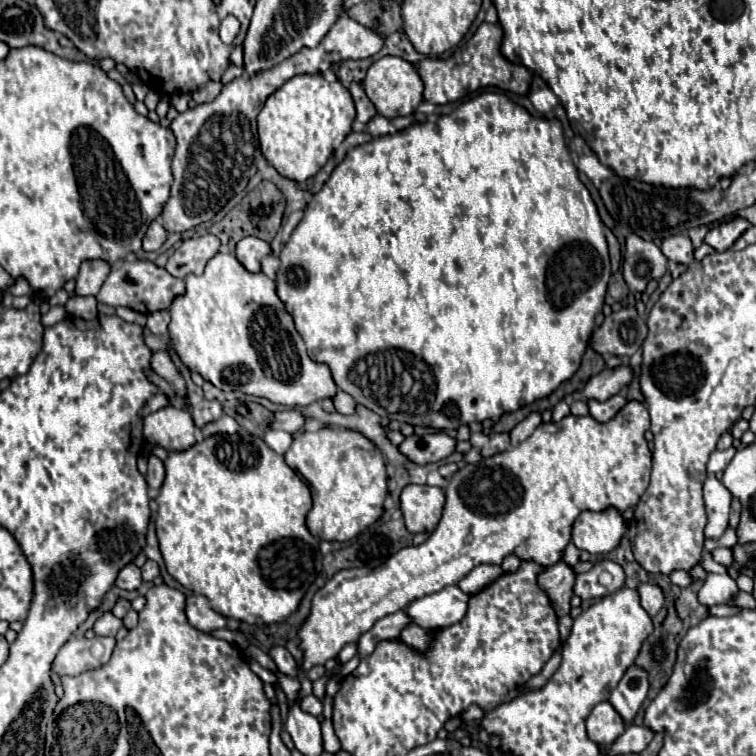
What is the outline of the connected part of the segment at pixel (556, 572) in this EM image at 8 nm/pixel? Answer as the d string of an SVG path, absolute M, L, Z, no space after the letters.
M559 561L553 567L547 567L539 575L537 581L539 581L541 591L545 591L545 595L553 603L555 613L559 617L567 615L569 613L569 601L573 597L573 583L575 583L573 569L569 565L565 565L563 561Z

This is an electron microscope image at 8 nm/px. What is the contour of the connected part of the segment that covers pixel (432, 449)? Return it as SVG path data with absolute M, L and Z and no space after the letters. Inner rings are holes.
M435 433L435 435L411 435L407 437L399 449L403 455L407 455L413 463L427 465L435 461L443 461L455 451L457 439L445 435L445 433Z

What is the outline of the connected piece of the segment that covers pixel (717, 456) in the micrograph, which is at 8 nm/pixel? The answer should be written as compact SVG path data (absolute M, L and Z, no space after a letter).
M729 447L725 451L719 451L715 449L709 457L709 463L707 463L707 473L717 473L717 471L723 471L727 467L727 463L733 459L735 455L735 447Z

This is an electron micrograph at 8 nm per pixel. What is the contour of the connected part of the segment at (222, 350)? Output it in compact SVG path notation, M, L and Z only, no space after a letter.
M217 253L207 265L205 265L205 271L201 275L187 275L185 277L185 285L187 285L187 291L183 297L177 297L171 305L171 323L169 323L169 335L171 335L171 341L173 341L173 347L179 355L179 359L183 361L185 367L189 367L191 371L197 371L205 381L211 381L217 389L229 393L229 391L241 391L241 393L247 393L247 395L255 395L255 397L265 397L269 399L271 403L277 403L277 405L285 405L285 407L303 407L303 405L309 405L313 401L321 401L325 397L333 397L335 391L337 391L337 385L331 377L331 371L325 363L317 363L313 359L309 359L307 351L305 351L305 343L301 339L301 335L297 333L295 325L293 325L293 319L291 315L287 313L283 301L277 297L275 293L275 281L269 279L267 275L263 273L249 273L245 267L241 267L241 263L237 261L237 257L233 253Z

